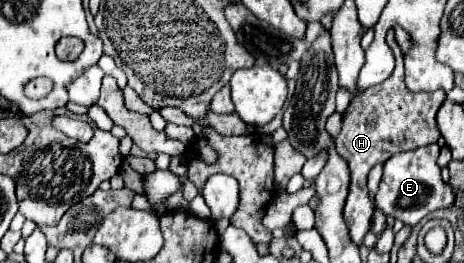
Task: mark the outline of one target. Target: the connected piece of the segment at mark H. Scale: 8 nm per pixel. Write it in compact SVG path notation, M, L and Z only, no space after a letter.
M393 30L387 32L387 42L389 48L395 54L395 72L381 84L367 88L361 96L357 96L343 118L343 128L339 136L335 138L335 148L341 154L341 158L349 164L351 170L351 184L349 184L349 194L345 200L343 208L343 218L349 228L351 240L359 246L365 238L365 234L371 228L371 216L373 216L373 204L367 194L367 176L369 170L379 164L389 160L393 154L403 152L403 150L413 150L419 146L427 146L439 140L439 128L437 128L437 110L445 102L445 92L411 92L405 88L403 80L403 54L395 42Z

